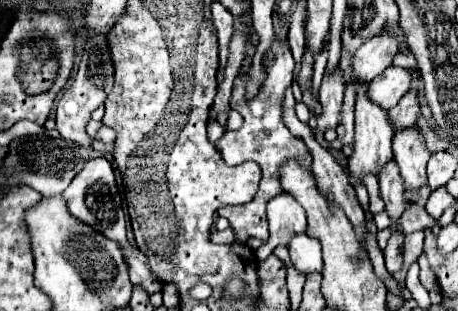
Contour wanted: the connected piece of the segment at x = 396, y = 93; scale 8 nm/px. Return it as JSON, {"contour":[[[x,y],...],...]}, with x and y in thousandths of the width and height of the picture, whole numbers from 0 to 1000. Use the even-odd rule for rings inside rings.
{"contour":[[[847,215],[799,273],[799,305],[834,350],[860,344],[895,286],[895,228],[878,215]]]}

